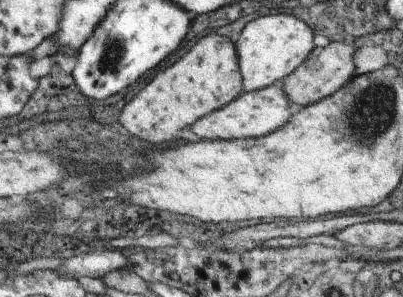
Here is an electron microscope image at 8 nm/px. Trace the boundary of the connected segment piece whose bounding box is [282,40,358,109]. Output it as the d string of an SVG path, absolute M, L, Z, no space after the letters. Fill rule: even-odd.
M332 40L330 43L319 44L310 54L308 60L282 83L284 90L287 91L292 104L294 104L294 108L302 109L312 103L322 101L323 98L330 97L338 89L342 89L354 76L353 54L357 50L353 43Z

